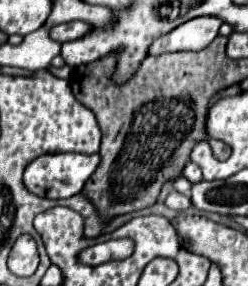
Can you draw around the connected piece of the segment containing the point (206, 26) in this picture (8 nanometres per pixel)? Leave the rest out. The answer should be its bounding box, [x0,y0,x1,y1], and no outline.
[149,17,223,55]

